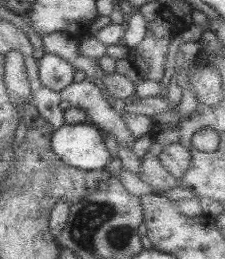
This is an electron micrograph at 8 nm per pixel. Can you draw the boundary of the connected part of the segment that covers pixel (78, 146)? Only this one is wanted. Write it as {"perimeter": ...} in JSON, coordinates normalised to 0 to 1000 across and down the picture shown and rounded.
{"perimeter":[[[284,475],[231,510],[222,571],[311,645],[440,656],[498,614],[453,525],[458,514],[418,483]]]}

